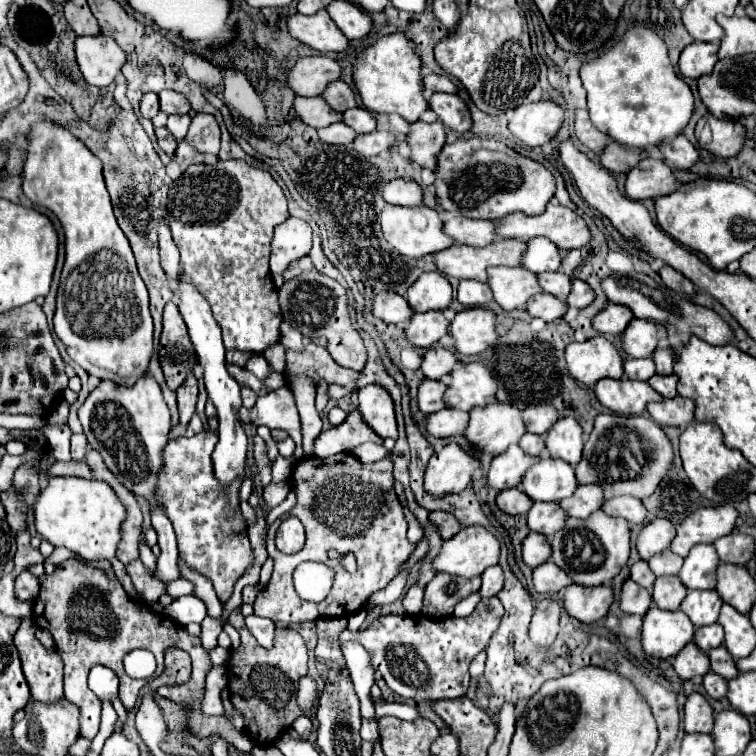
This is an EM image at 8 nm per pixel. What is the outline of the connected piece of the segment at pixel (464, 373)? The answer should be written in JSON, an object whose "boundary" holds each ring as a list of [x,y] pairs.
{"boundary":[[[478,362],[456,364],[450,372],[450,382],[444,392],[444,402],[448,408],[470,410],[474,406],[484,406],[496,394],[496,380],[490,370]]]}

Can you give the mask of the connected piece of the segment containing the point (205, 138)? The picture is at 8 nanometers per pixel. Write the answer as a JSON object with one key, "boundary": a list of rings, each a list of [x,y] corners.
{"boundary":[[[196,114],[192,118],[190,130],[184,138],[194,150],[202,154],[218,154],[220,150],[220,128],[212,114]]]}

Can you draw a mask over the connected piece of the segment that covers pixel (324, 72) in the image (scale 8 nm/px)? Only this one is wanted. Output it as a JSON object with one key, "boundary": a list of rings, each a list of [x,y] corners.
{"boundary":[[[306,56],[286,72],[288,86],[298,96],[320,96],[328,82],[340,78],[340,66],[328,56]]]}

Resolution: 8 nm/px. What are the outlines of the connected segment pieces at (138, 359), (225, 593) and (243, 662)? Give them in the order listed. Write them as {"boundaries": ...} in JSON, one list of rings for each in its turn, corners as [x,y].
{"boundaries":[[[[40,122],[28,134],[28,156],[24,162],[24,194],[32,204],[54,212],[64,230],[66,260],[60,276],[54,332],[66,344],[68,356],[88,374],[108,378],[116,384],[134,384],[148,368],[152,356],[152,316],[148,310],[148,290],[136,270],[136,260],[128,238],[116,224],[112,204],[102,178],[102,162],[68,130]]],[[[200,432],[192,438],[170,440],[162,452],[164,466],[158,472],[156,500],[164,506],[178,536],[180,560],[214,584],[218,600],[224,604],[232,596],[234,582],[252,564],[252,548],[238,504],[238,488],[220,488],[212,472],[212,450],[218,442],[214,432]]],[[[236,608],[228,622],[238,630],[241,637],[240,652],[228,666],[228,690],[232,704],[242,712],[246,720],[246,732],[258,744],[274,744],[274,740],[300,716],[304,710],[298,708],[298,680],[308,672],[308,654],[302,636],[292,628],[278,628],[272,648],[262,648],[245,625],[245,618]]]]}

